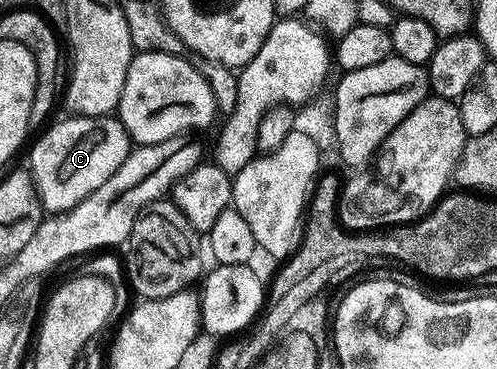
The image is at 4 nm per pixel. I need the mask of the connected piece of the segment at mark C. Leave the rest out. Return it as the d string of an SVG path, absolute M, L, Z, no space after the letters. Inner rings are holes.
M67 116L64 117L65 120L61 120L55 123L51 128L46 127L39 135L39 140L34 144L30 154L29 154L29 173L33 177L33 184L36 186L37 196L41 200L42 207L49 211L50 213L56 214L59 212L66 212L74 208L83 198L89 197L92 193L95 192L100 186L103 186L104 182L107 182L111 175L115 174L115 170L119 168L129 156L129 153L132 151L133 144L129 138L129 132L125 127L122 126L120 120L115 116Z

